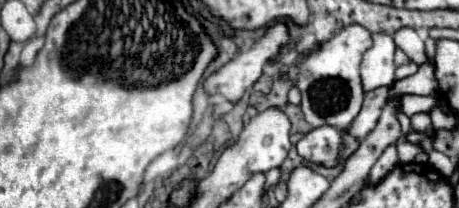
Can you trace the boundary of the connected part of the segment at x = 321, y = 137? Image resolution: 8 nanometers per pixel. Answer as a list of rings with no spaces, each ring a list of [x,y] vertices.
[[[322,125],[306,133],[298,143],[298,155],[308,163],[320,163],[324,167],[336,167],[340,159],[340,147],[344,139],[340,129],[332,129],[332,125]]]

